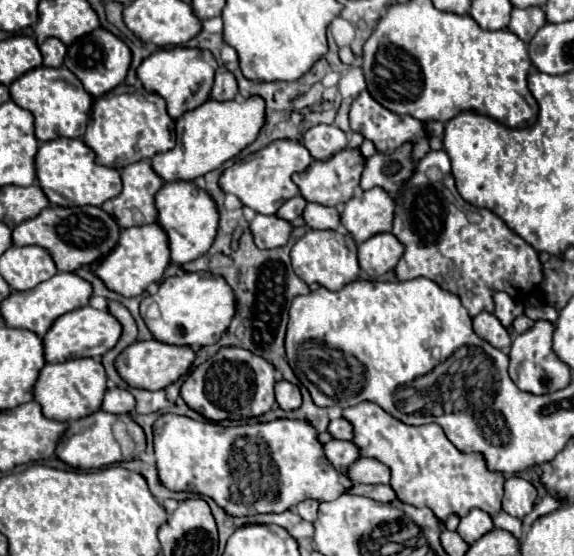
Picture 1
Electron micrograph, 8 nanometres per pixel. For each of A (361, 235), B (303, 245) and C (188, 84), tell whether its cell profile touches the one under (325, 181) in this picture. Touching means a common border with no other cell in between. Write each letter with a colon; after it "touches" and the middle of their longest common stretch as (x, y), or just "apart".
A: touches (350, 197)
B: apart
C: apart

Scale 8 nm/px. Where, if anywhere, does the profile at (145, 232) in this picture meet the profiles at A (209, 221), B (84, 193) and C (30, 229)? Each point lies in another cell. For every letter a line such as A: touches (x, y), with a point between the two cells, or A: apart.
A: touches (167, 240)
B: apart
C: touches (109, 250)

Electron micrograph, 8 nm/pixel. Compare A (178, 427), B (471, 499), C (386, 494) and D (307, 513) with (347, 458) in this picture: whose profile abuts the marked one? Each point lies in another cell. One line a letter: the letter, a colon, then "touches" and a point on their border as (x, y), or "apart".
A: touches (329, 460)
B: touches (356, 447)
C: apart
D: apart

